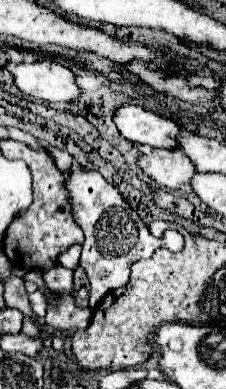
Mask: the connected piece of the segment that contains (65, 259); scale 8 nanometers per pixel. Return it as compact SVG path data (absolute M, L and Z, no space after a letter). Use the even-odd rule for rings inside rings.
M75 244L75 246L71 246L71 248L67 248L65 252L61 252L61 256L59 256L59 264L61 266L65 266L65 268L69 268L69 270L75 270L77 268L77 264L79 264L79 254L81 254L81 246L79 244Z

